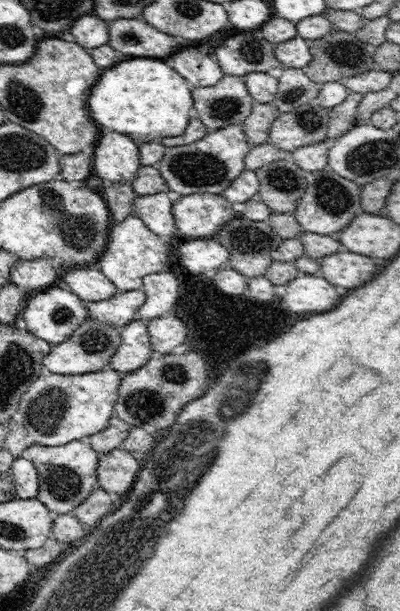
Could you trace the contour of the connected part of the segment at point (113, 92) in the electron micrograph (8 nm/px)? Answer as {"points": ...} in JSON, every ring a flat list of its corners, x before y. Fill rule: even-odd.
{"points":[[137,58,113,66,99,78,89,96,89,110,97,124,127,134,139,146,155,140,161,143,166,136,181,136,189,124,193,100,185,80,165,62]]}

